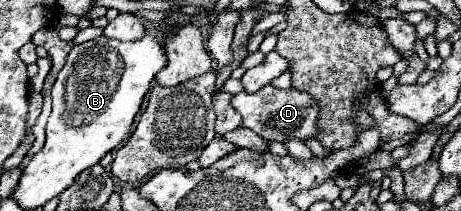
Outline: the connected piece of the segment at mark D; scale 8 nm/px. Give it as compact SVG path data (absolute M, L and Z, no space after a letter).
M268 84L254 94L240 92L232 98L232 108L242 116L242 126L250 128L264 140L286 142L288 138L306 140L316 136L316 104L312 104L304 92L296 92L294 88L278 90Z

